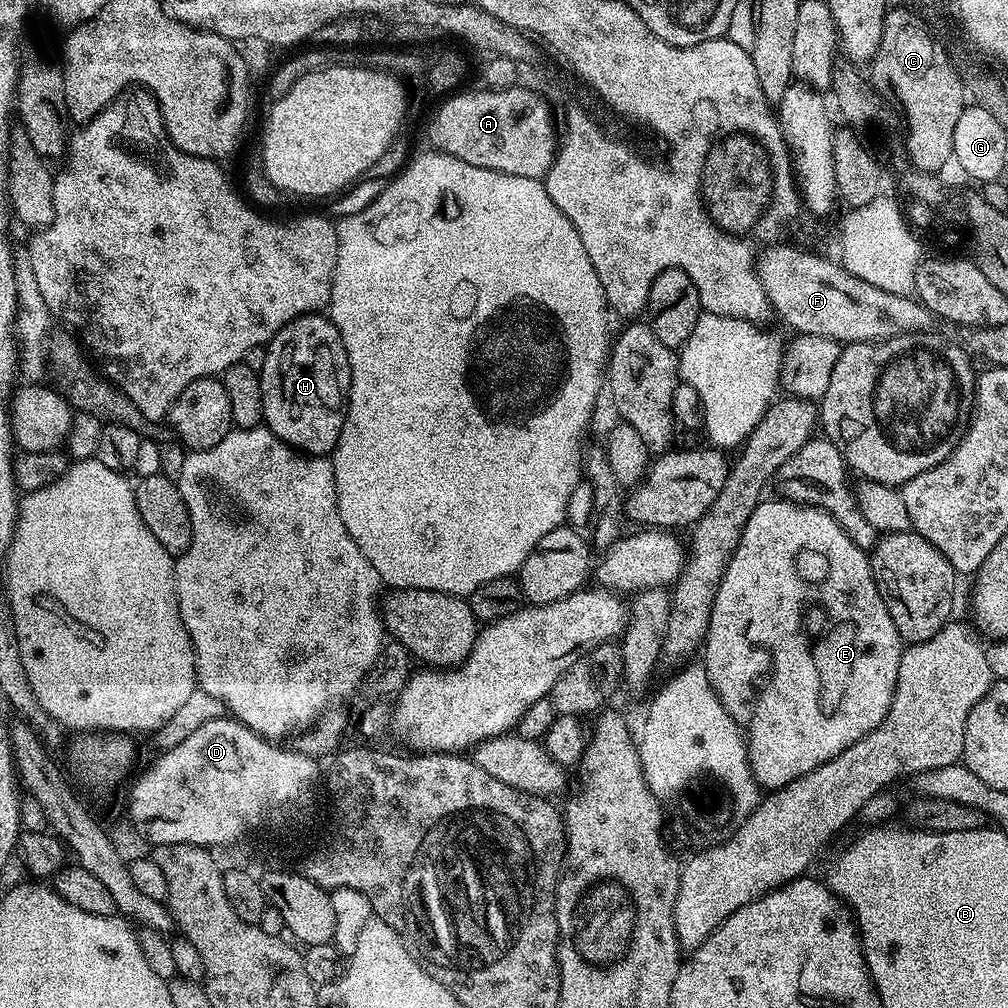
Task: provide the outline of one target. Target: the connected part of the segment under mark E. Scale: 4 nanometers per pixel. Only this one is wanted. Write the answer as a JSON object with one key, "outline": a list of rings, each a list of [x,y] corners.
{"outline":[[[761,499],[754,514],[750,514],[750,522],[746,522],[746,530],[742,530],[742,538],[726,566],[726,574],[722,574],[722,582],[714,598],[714,610],[710,614],[710,626],[702,645],[702,667],[708,676],[708,684],[716,691],[716,697],[730,718],[734,718],[734,722],[740,725],[746,737],[748,766],[753,781],[759,787],[761,784],[764,790],[775,790],[784,788],[794,782],[794,778],[802,778],[802,774],[810,774],[810,770],[830,762],[842,754],[842,750],[854,746],[858,738],[870,734],[870,730],[874,730],[882,718],[886,718],[896,693],[902,641],[894,626],[894,618],[890,618],[890,610],[886,610],[886,602],[882,602],[882,594],[878,594],[878,586],[874,586],[869,553],[854,546],[831,512],[818,506],[802,508],[786,500],[768,499]]]}

